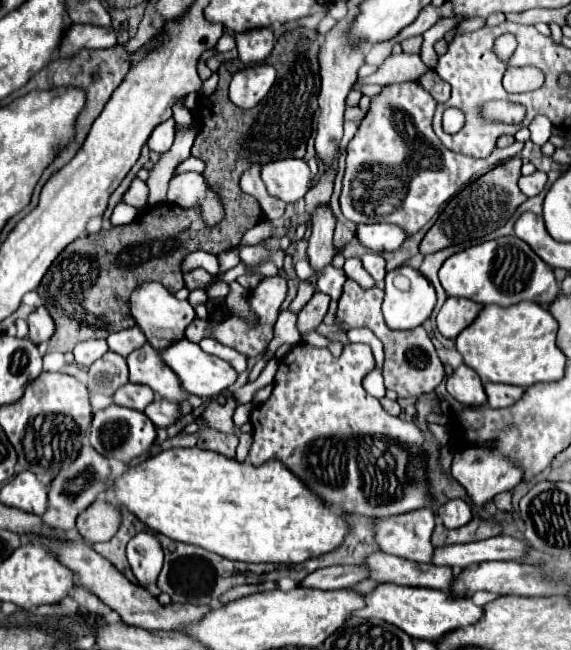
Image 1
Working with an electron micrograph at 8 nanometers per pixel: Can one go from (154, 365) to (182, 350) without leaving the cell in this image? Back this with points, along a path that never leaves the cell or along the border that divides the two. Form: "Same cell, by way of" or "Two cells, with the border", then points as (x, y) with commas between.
Two cells, with the border (160, 352), (168, 368), (171, 368), (172, 372), (175, 372), (175, 375), (179, 378), (184, 392), (196, 395), (204, 400)

